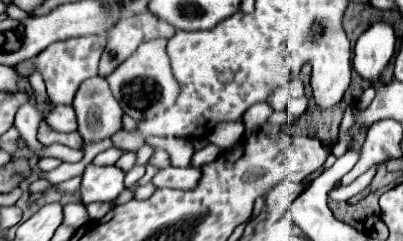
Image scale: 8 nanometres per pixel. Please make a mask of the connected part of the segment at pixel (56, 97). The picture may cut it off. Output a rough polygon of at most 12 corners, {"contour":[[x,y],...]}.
{"contour":[[106,36],[50,44],[16,64],[42,74],[52,104],[70,104],[98,74]]}

